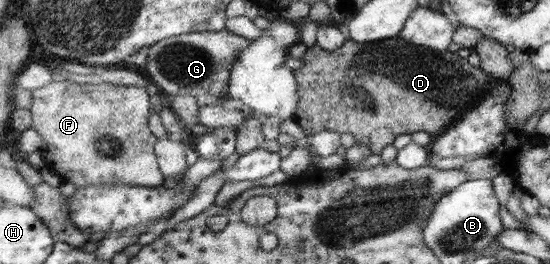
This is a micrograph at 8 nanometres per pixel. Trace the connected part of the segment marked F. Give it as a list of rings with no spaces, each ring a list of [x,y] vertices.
[[[72,77],[56,78],[53,83],[32,90],[31,128],[43,137],[42,156],[62,181],[84,185],[141,185],[149,188],[164,183],[157,167],[154,145],[158,138],[150,130],[151,112],[146,87],[79,84]]]

